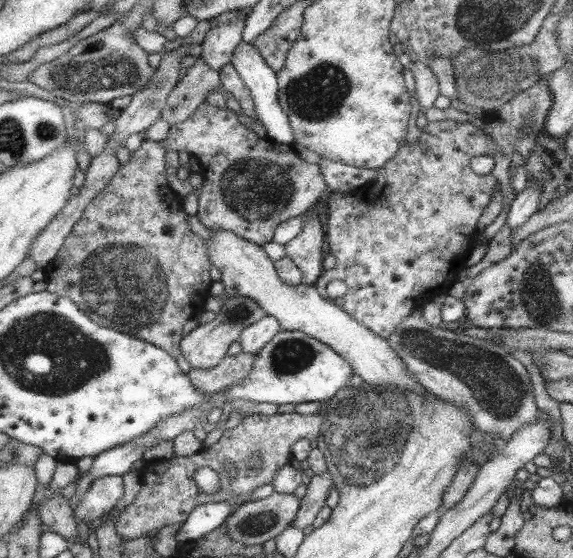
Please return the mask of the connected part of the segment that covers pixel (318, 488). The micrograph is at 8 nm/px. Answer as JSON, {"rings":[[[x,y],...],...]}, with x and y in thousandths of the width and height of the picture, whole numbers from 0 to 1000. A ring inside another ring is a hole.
{"rings":[[[571,848],[545,853],[534,887],[524,894],[525,901],[524,912],[518,916],[518,927],[513,928],[508,941],[527,950],[534,948],[538,941],[545,941],[551,934],[558,912],[569,905],[569,892],[579,871],[583,871],[581,860]]]}

